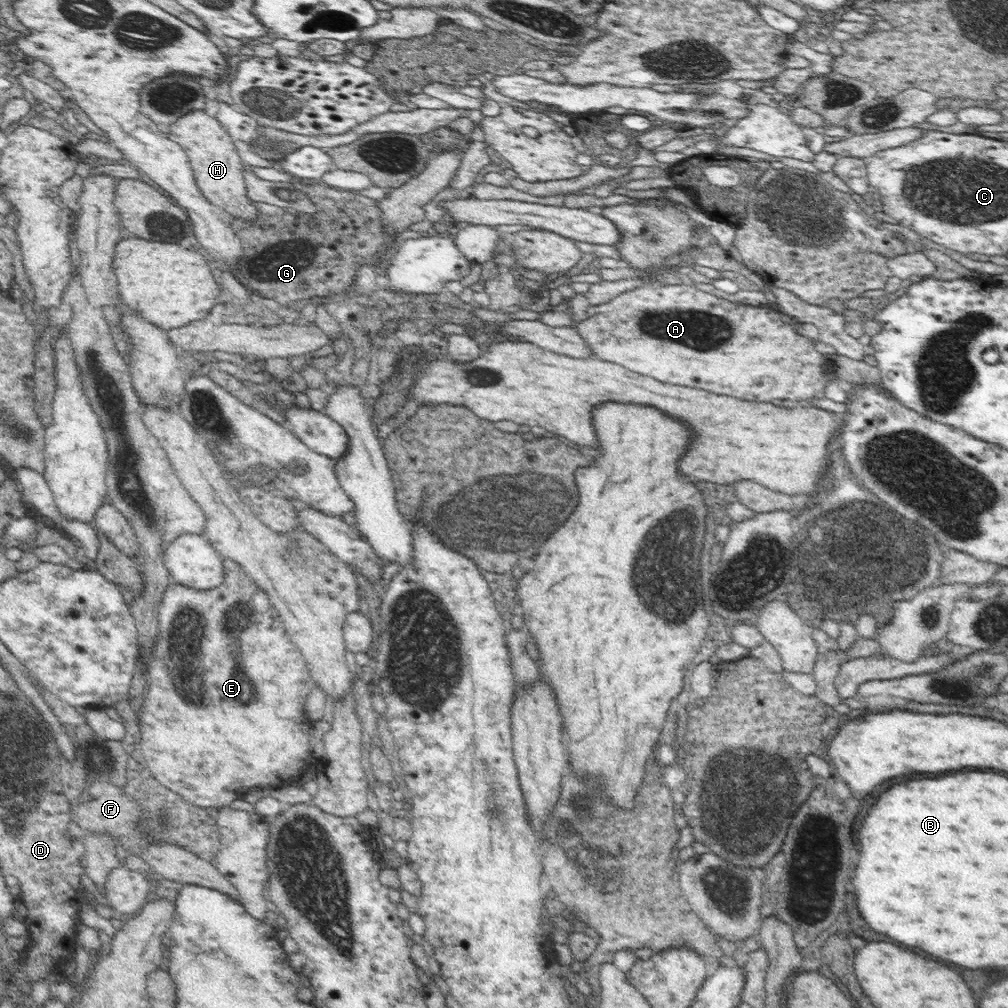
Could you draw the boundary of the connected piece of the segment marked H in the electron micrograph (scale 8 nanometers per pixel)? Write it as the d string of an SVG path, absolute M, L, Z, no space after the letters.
M192 110L180 116L171 124L166 134L170 140L178 143L186 156L193 171L195 182L203 196L215 206L220 206L231 217L238 217L248 222L254 222L260 214L254 210L252 200L248 197L244 179L244 163L238 155L233 138L220 125L216 117L209 116L202 110Z

